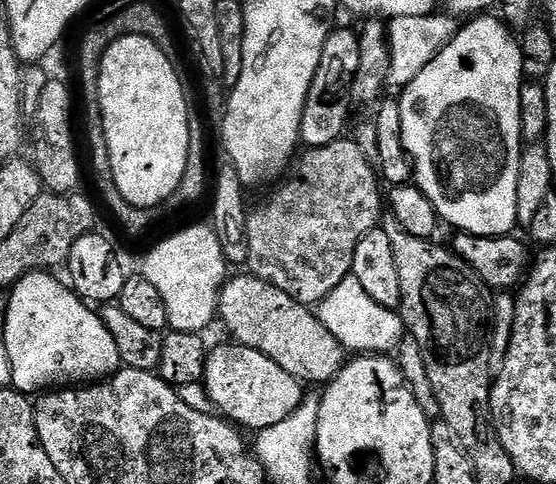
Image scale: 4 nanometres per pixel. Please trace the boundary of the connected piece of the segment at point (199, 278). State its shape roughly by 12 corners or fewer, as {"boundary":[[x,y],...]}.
{"boundary":[[211,226],[142,259],[173,331],[207,332],[230,275]]}

